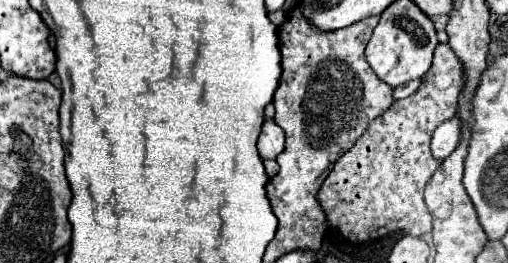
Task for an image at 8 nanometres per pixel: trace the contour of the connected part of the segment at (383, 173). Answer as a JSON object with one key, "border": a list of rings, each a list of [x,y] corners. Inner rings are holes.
{"border":[[[438,44],[432,68],[422,76],[422,86],[412,96],[396,100],[396,104],[392,104],[392,108],[384,112],[380,120],[374,120],[368,126],[368,132],[364,132],[364,136],[356,140],[356,144],[348,150],[348,154],[344,154],[334,164],[332,172],[328,174],[328,180],[324,180],[318,192],[318,200],[320,206],[324,206],[330,226],[338,228],[346,240],[360,244],[382,238],[398,230],[412,236],[422,236],[432,230],[432,216],[424,202],[424,186],[432,178],[440,162],[430,154],[430,138],[442,122],[456,116],[456,104],[462,86],[464,80],[462,80],[460,60],[454,56],[448,44]]]}

